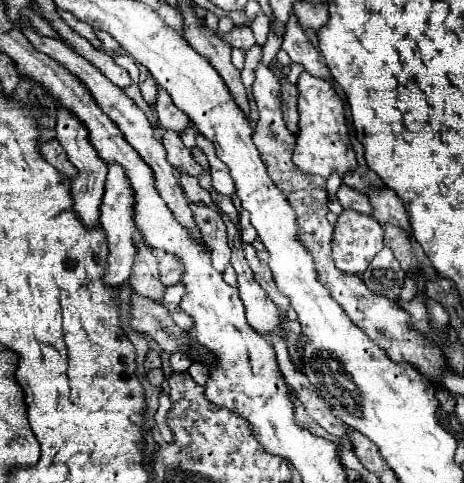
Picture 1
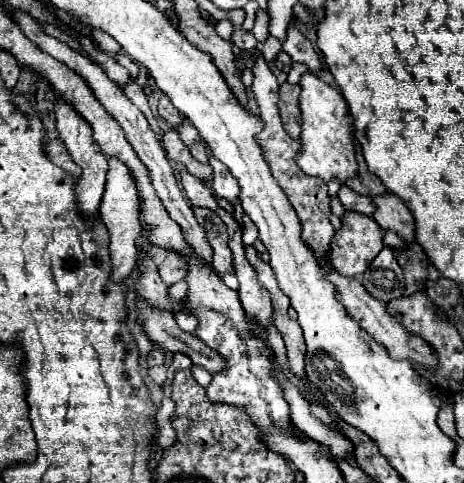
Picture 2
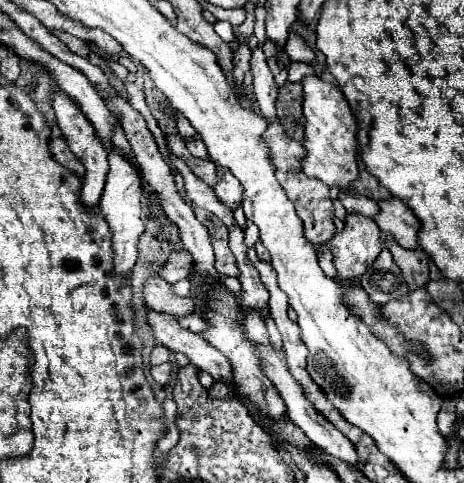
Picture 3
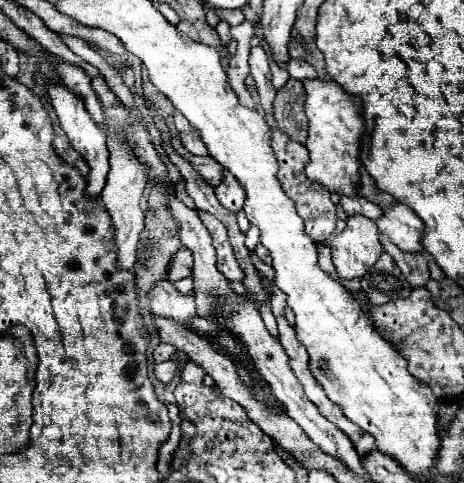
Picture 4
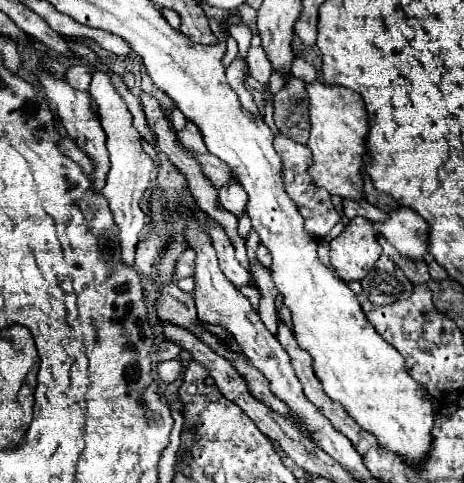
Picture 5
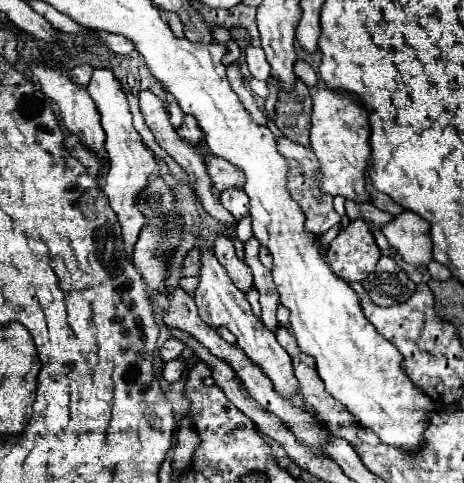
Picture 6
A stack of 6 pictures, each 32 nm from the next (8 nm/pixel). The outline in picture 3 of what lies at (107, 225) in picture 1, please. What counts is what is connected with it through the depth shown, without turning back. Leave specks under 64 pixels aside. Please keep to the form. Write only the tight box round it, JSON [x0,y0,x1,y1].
[100,152,144,276]

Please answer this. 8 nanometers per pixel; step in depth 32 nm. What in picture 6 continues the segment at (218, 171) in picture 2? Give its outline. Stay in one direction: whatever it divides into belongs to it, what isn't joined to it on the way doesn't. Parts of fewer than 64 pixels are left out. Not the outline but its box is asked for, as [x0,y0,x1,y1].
[220,188,248,218]

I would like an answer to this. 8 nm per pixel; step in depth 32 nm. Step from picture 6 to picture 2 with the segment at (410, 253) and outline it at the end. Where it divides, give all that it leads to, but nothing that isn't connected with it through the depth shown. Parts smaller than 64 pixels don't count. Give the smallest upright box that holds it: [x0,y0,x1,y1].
[372,192,414,244]

